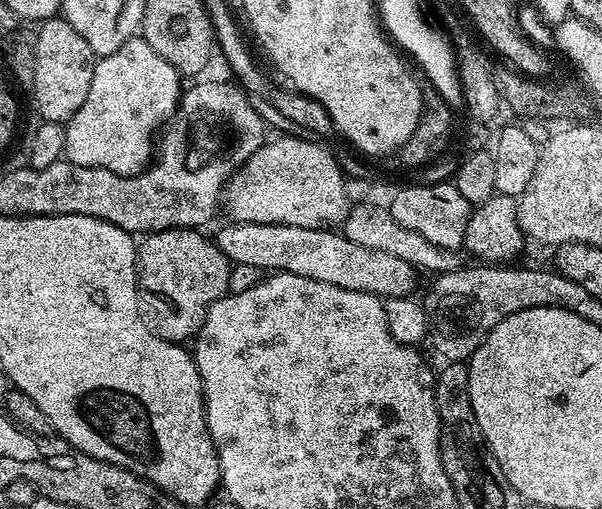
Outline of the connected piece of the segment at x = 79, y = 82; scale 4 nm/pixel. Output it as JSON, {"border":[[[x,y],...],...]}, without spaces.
{"border":[[[64,17],[44,20],[38,27],[41,28],[36,28],[35,31],[37,36],[35,41],[35,73],[31,84],[33,107],[37,110],[38,115],[36,118],[47,123],[66,124],[71,117],[75,117],[79,105],[83,105],[83,100],[87,97],[87,89],[91,89],[95,56],[91,45],[87,45],[87,41],[83,41],[82,35],[75,33],[75,29],[71,29],[71,25]]]}

